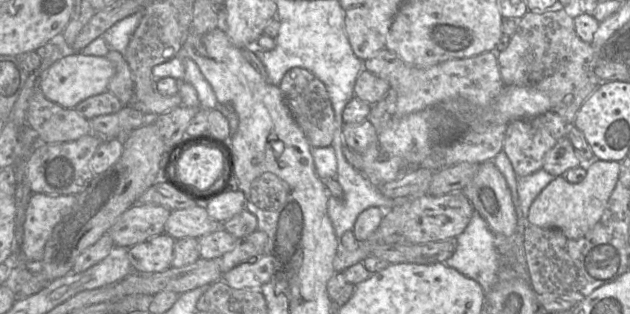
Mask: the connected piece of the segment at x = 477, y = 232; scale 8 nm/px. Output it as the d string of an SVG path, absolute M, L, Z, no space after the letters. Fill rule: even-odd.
M474 211L463 233L456 237L456 250L445 264L475 280L486 293L497 283L502 268L502 256L494 240L487 222Z

